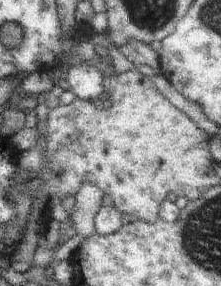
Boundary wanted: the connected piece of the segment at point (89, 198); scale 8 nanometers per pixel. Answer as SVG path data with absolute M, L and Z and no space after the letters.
M82 182L74 196L74 206L69 218L72 218L75 236L88 238L95 234L95 218L98 210L102 208L102 201L105 194L102 194L94 182Z

